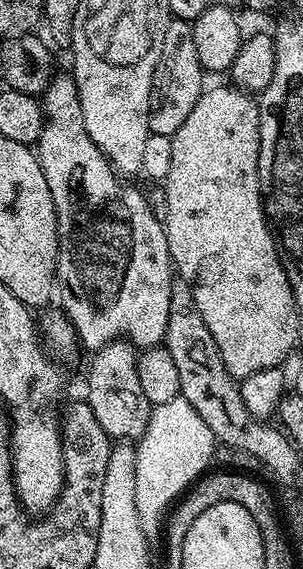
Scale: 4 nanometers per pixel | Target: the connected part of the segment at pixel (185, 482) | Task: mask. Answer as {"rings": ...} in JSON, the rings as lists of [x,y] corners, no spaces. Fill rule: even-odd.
{"rings":[[[176,397],[166,404],[152,406],[152,415],[148,417],[146,432],[135,443],[134,449],[134,505],[138,508],[138,525],[142,527],[142,533],[147,534],[146,540],[150,544],[156,544],[156,541],[161,541],[170,507],[213,465],[211,462],[212,458],[214,462],[218,443],[210,428],[206,428],[202,416],[198,416],[194,408],[190,408],[185,398]]]}

